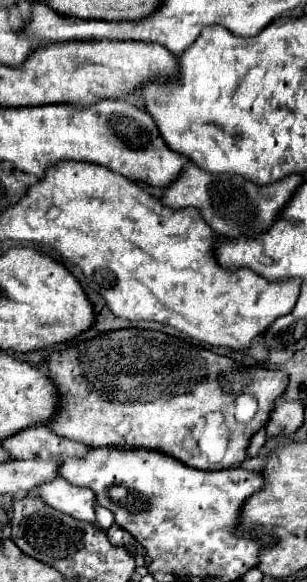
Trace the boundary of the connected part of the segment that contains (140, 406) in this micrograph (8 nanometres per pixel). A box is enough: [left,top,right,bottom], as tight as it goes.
[48,329,288,471]

